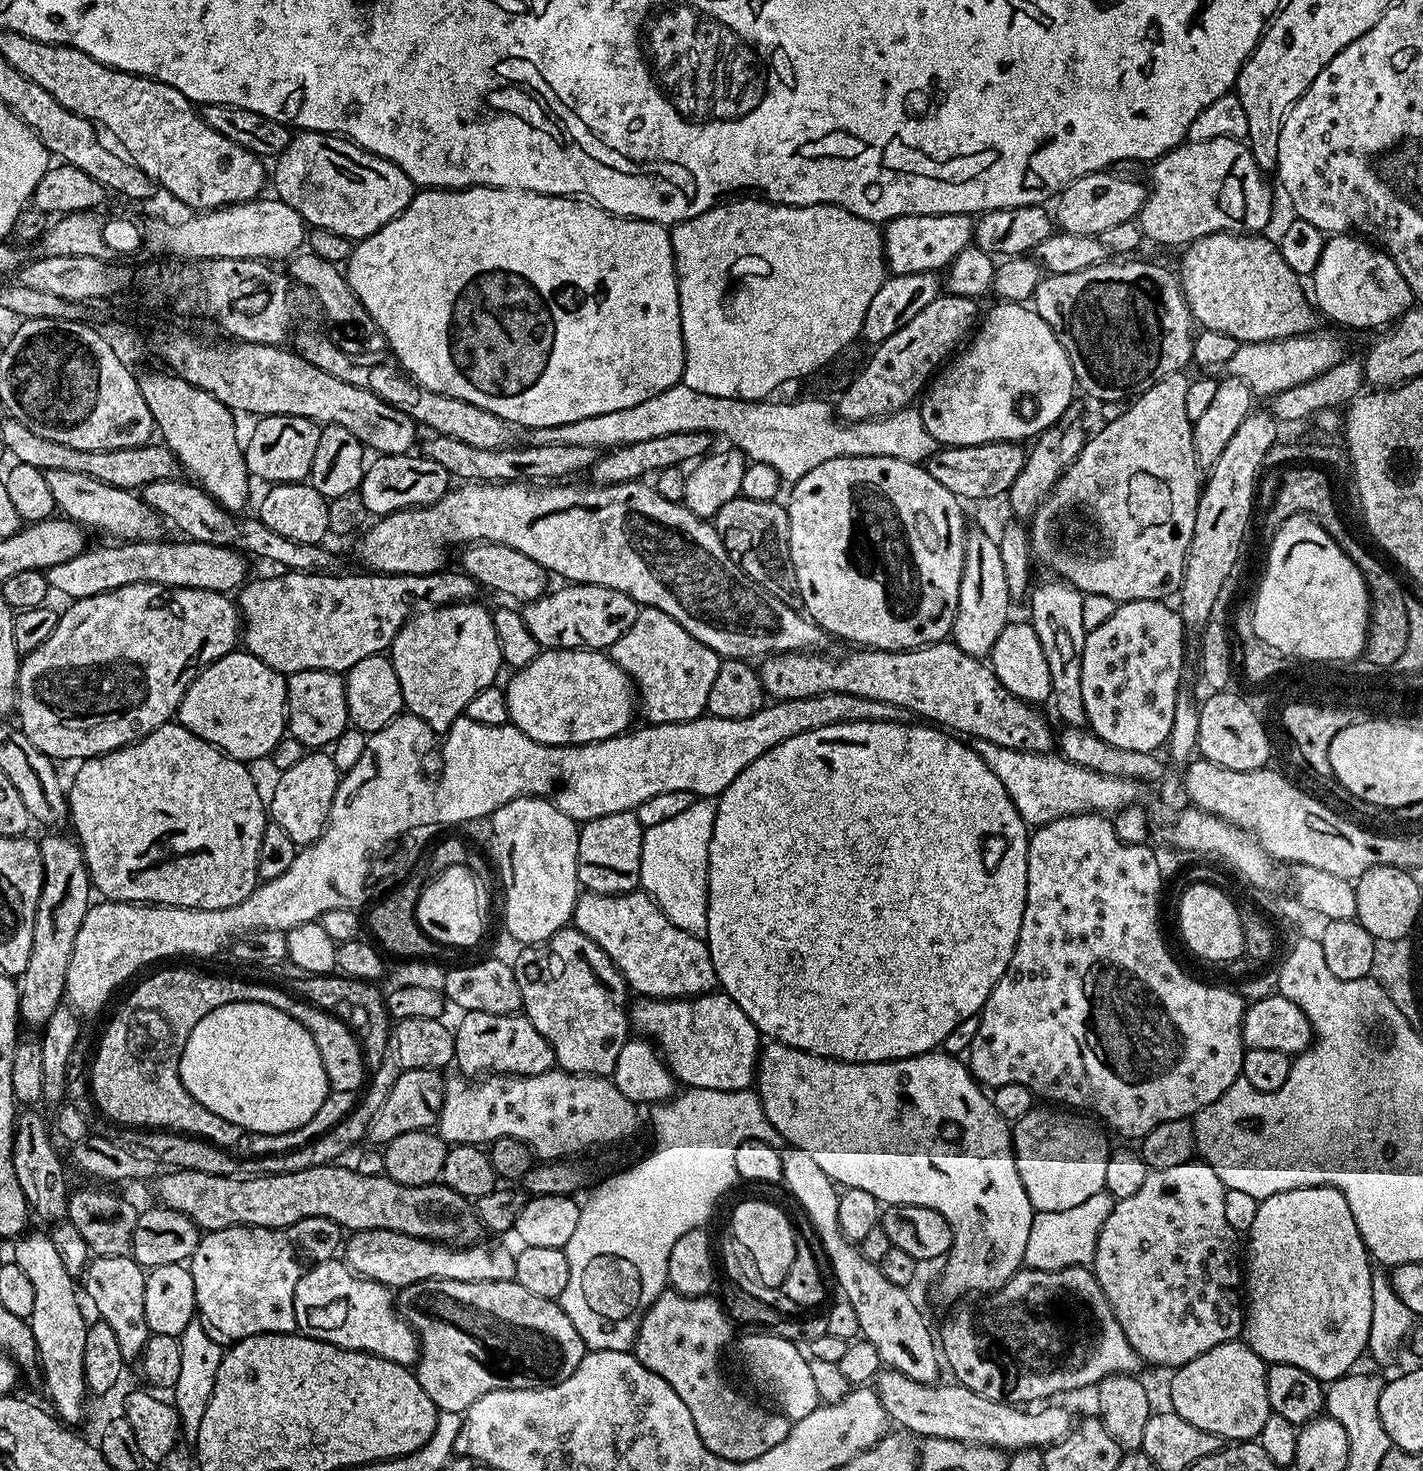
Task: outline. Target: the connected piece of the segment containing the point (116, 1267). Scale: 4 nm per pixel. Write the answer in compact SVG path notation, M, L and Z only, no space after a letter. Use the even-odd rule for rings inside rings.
M127 1255L118 1258L97 1256L89 1259L88 1268L82 1277L83 1295L92 1299L96 1316L114 1330L122 1358L126 1362L139 1361L150 1335L146 1322L145 1275L145 1269L141 1268L140 1263L132 1259L131 1255Z

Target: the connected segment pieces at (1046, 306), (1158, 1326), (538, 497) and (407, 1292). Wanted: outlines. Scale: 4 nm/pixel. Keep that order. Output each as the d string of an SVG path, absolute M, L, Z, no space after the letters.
M1109 258L1102 264L1086 266L1086 270L1077 270L1074 274L1048 274L1038 282L1036 293L1032 296L1030 304L1040 317L1042 317L1054 330L1062 350L1066 350L1066 358L1070 358L1070 366L1074 370L1079 391L1085 392L1088 396L1093 396L1096 402L1103 401L1127 401L1129 398L1135 398L1150 390L1154 382L1166 378L1175 372L1184 372L1189 366L1192 357L1193 339L1194 339L1194 321L1192 312L1188 304L1184 301L1184 295L1180 290L1179 279L1172 276L1160 264L1151 264L1148 260L1136 260L1140 258Z
M1196 1158L1189 1160L1187 1164L1153 1168L1149 1171L1146 1182L1142 1182L1142 1187L1135 1194L1113 1203L1110 1218L1106 1218L1105 1224L1101 1227L1097 1238L1096 1256L1090 1264L1098 1278L1098 1286L1102 1286L1102 1294L1106 1294L1114 1310L1114 1318L1118 1318L1118 1326L1122 1326L1130 1346L1140 1355L1141 1361L1148 1363L1149 1360L1152 1364L1161 1364L1162 1367L1168 1368L1167 1370L1175 1370L1186 1362L1198 1358L1198 1354L1206 1350L1214 1350L1214 1346L1235 1340L1243 1333L1246 1296L1242 1291L1242 1240L1226 1223L1225 1191L1224 1184L1218 1178L1218 1174L1214 1174L1211 1166Z
M631 480L621 484L605 484L603 486L587 486L579 488L576 482L556 482L551 486L529 486L524 482L497 482L485 484L483 482L464 482L453 487L438 502L427 504L425 508L405 508L402 512L391 512L389 516L379 517L376 525L360 540L360 560L365 564L365 569L376 574L391 574L393 576L425 576L431 572L439 572L445 567L448 560L448 551L455 544L467 546L473 542L487 542L490 544L501 544L510 546L526 558L534 558L534 562L541 564L553 577L561 576L561 581L574 584L597 584L614 590L622 590L631 600L646 608L657 608L662 614L670 614L678 626L682 626L698 642L702 642L710 650L714 650L721 658L763 658L774 656L778 652L798 652L801 650L816 650L820 643L826 639L826 633L819 624L811 619L805 618L797 609L788 608L786 602L768 595L768 591L760 588L753 582L745 572L735 564L722 542L722 538L716 533L715 523L709 522L703 516L696 516L685 504L667 501L662 494L656 492L651 483Z
M516 1279L499 1280L498 1282L454 1282L453 1280L414 1282L410 1286L399 1289L398 1307L404 1321L416 1331L418 1341L418 1359L414 1365L416 1377L422 1390L426 1390L430 1402L434 1402L434 1406L440 1412L467 1413L468 1407L474 1402L478 1402L478 1398L482 1398L482 1394L490 1394L494 1390L545 1388L546 1386L554 1386L558 1382L566 1382L566 1378L570 1378L570 1374L574 1374L574 1370L578 1370L578 1362L582 1362L586 1351L582 1342L582 1334L578 1334L578 1330L574 1330L574 1322L570 1322L570 1318L566 1318L559 1302L538 1298L538 1294L526 1290L526 1286L519 1284Z

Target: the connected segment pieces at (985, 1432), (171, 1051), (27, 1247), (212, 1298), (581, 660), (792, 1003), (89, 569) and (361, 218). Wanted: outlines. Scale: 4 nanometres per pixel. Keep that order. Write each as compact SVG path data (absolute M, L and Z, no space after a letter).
M884 1368L875 1378L874 1391L878 1394L889 1421L916 1438L933 1436L1001 1450L1043 1450L1063 1440L1074 1427L1074 1419L1064 1408L1028 1412L1032 1410L1024 1406L982 1398L982 1394L974 1394L974 1390L955 1382L940 1383L914 1382L914 1378L906 1378L906 1374L898 1370Z
M168 968L165 972L156 972L153 976L148 976L128 997L124 1000L124 1005L117 1010L112 1016L112 1021L108 1024L108 1029L104 1032L104 1037L100 1040L94 1048L94 1055L90 1060L90 1097L92 1103L98 1109L101 1117L107 1118L112 1124L117 1126L124 1126L132 1130L167 1130L170 1132L182 1132L185 1136L196 1136L200 1140L208 1140L211 1144L217 1144L219 1148L226 1148L229 1150L235 1149L235 1144L243 1145L246 1140L245 1133L234 1122L226 1122L226 1118L218 1118L218 1114L214 1114L214 1110L206 1110L206 1106L202 1106L202 1102L198 1102L193 1096L188 1093L186 1086L180 1080L180 1055L186 1046L186 1042L190 1038L190 1030L194 1030L198 1026L200 1020L206 1018L206 1014L210 1014L218 1010L218 1006L226 1006L234 1002L262 1002L266 1006L274 1006L274 1010L282 1010L282 1014L290 1014L290 1018L294 1018L302 1026L306 1026L306 1030L310 1034L310 1038L314 1038L314 1046L318 1046L318 1050L322 1054L322 1066L326 1070L326 1078L334 1080L338 1076L366 1076L366 1065L364 1063L364 1050L360 1047L360 1036L357 1033L352 1033L348 1029L348 1020L336 1015L335 1012L327 1012L321 1008L316 1007L315 1004L309 1004L307 1000L301 998L299 995L293 994L291 996L288 992L283 992L280 988L275 988L272 984L251 984L248 980L235 980L232 976L207 976L204 972L191 972L188 968Z
M31 1232L21 1235L15 1241L16 1249L13 1250L11 1259L26 1273L26 1278L30 1278L34 1286L34 1314L30 1317L30 1323L36 1342L38 1364L42 1372L44 1368L44 1384L52 1399L51 1411L65 1425L76 1426L84 1416L86 1385L83 1355L90 1324L88 1320L84 1321L84 1312L80 1309L81 1297L78 1295L77 1281L66 1274L66 1266L62 1266L62 1257L59 1256L51 1235Z
M307 1216L289 1228L223 1228L204 1232L190 1261L198 1322L221 1346L251 1336L279 1336L297 1331L294 1290L302 1265L296 1255L303 1246L313 1261L331 1260L341 1251L342 1229L330 1218Z
M550 648L541 651L530 666L515 669L504 688L510 723L534 742L543 744L596 744L629 731L634 716L632 679L613 662L611 655L591 648Z
M850 722L822 726L818 730L810 730L806 734L798 734L794 738L786 738L774 750L762 754L730 786L721 792L715 801L716 817L714 818L714 834L710 838L710 858L708 859L708 935L706 943L710 950L710 958L714 962L714 970L719 987L754 1022L756 1029L769 1041L785 1044L815 1056L826 1056L829 1060L846 1060L849 1064L879 1064L882 1060L905 1060L908 1056L921 1056L923 1052L939 1049L944 1043L946 1034L962 1022L962 1018L977 1015L988 1000L992 987L1002 978L1010 958L1014 954L1014 946L1018 942L1018 930L1022 926L1022 914L1026 906L1026 886L1028 885L1028 837L1029 825L1018 814L1010 794L1006 794L1006 786L998 782L998 774L982 762L971 743L965 742L959 735L933 726L928 722Z
M178 539L108 542L110 544L105 548L85 547L84 552L70 558L70 562L58 562L58 566L47 569L48 587L53 593L68 596L69 601L90 598L131 584L161 584L167 588L197 588L225 594L244 587L250 576L249 557L245 553L225 545Z
M301 131L293 135L290 146L275 161L276 173L271 173L270 180L276 183L275 195L286 206L294 206L298 214L304 219L305 225L312 228L324 228L347 240L359 242L374 234L386 222L390 222L412 200L414 185L412 179L394 162L381 156L375 156L360 148L357 144L342 136L330 132Z

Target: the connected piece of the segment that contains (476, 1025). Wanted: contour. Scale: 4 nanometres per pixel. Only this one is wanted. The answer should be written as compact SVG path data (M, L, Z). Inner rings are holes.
M466 1012L459 1017L460 1025L455 1025L454 1035L456 1038L455 1067L463 1075L469 1078L480 1078L485 1074L515 1074L518 1076L533 1076L543 1072L553 1071L556 1059L554 1050L534 1030L534 1026L523 1014L486 1014L485 1012Z

